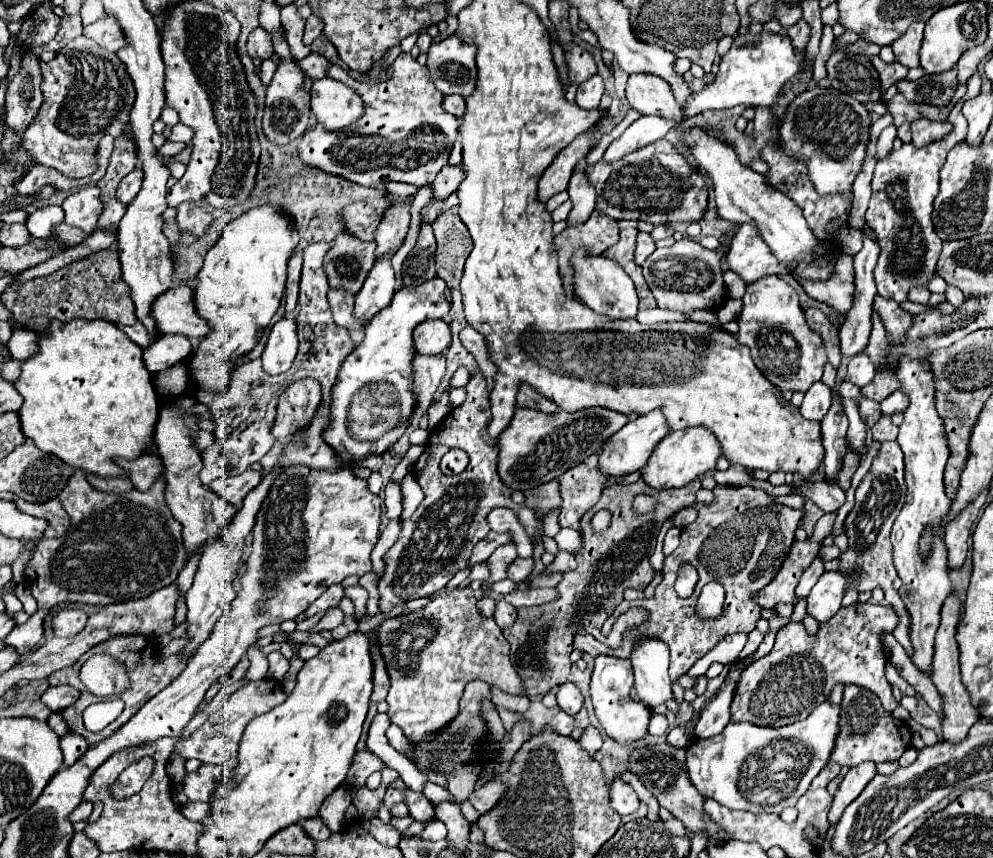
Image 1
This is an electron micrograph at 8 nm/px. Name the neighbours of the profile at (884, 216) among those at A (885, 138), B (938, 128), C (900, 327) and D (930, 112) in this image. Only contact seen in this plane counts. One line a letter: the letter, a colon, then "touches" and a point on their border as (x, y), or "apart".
A: touches (885, 156)
B: touches (935, 140)
C: touches (888, 298)
D: touches (958, 99)

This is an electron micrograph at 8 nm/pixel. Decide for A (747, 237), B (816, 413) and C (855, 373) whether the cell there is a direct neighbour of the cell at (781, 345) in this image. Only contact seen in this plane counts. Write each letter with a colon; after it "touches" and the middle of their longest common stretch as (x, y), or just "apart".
A: touches (762, 277)
B: touches (813, 384)
C: apart

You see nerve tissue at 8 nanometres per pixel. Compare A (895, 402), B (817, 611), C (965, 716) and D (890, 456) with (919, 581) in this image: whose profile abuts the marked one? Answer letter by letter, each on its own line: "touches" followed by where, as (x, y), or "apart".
A: touches (906, 399)
B: apart
C: touches (937, 630)
D: touches (901, 508)

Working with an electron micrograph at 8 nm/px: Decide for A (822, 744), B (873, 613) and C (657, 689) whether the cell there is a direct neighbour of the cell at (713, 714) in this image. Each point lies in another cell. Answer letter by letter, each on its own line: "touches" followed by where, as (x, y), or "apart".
A: touches (714, 735)
B: touches (733, 692)
C: apart

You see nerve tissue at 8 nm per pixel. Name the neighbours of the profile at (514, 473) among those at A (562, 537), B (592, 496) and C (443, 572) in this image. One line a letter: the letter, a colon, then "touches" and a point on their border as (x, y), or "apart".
A: apart
B: touches (577, 464)
C: touches (497, 469)

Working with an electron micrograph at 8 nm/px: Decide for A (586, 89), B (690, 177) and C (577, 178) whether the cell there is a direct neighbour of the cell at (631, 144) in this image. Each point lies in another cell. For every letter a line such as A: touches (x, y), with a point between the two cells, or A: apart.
A: apart
B: touches (631, 152)
C: apart

